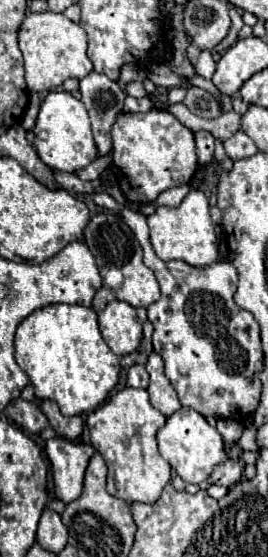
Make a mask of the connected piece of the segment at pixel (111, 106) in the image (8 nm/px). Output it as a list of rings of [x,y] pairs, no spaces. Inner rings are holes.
[[[92,72],[84,80],[80,80],[80,94],[82,104],[86,106],[92,120],[98,154],[108,154],[112,150],[110,128],[122,112],[126,92],[118,86],[118,82],[110,80],[108,76]]]

